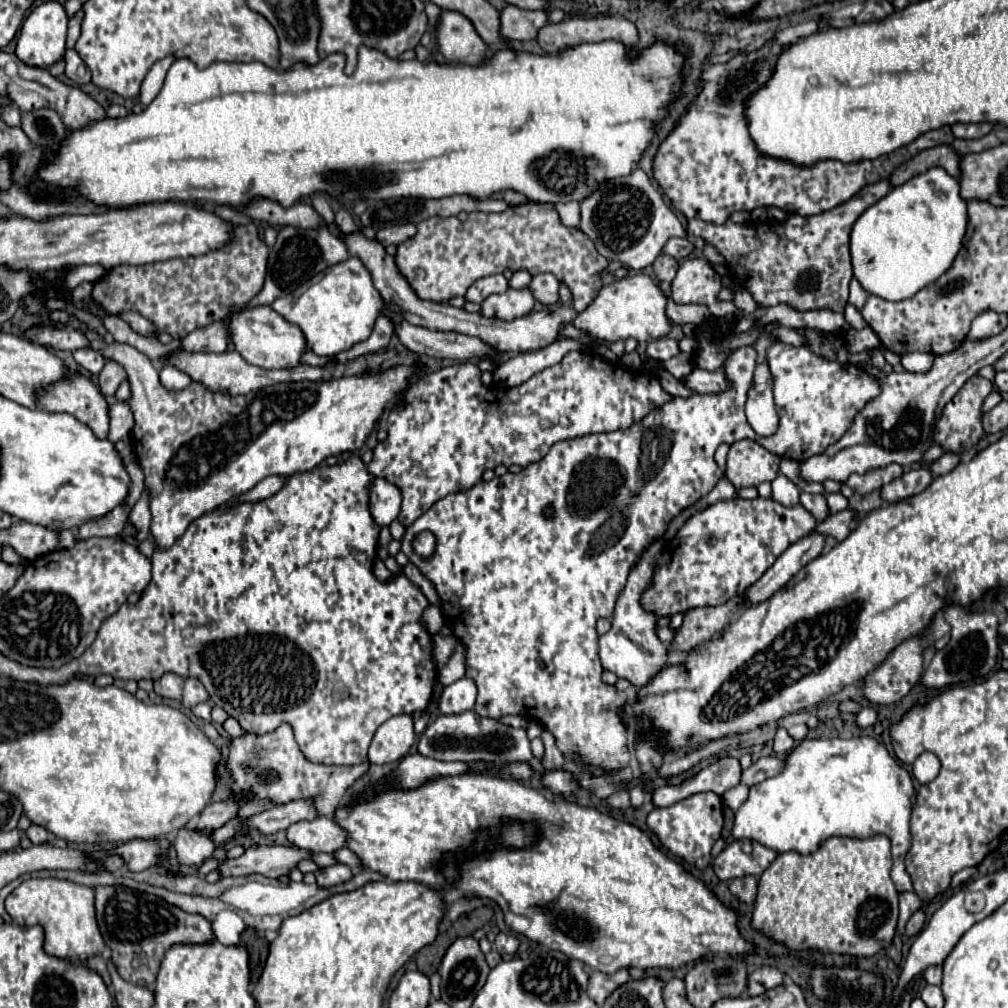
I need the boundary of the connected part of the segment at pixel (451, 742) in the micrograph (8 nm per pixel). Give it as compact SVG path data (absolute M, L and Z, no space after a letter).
M475 709L457 713L457 715L437 715L433 723L427 725L423 731L417 751L421 755L439 759L439 761L463 761L463 763L473 763L473 761L483 761L483 763L495 763L495 765L505 765L505 763L517 763L517 761L529 761L533 757L531 745L527 731L523 727L507 727L499 719L491 717L481 717Z

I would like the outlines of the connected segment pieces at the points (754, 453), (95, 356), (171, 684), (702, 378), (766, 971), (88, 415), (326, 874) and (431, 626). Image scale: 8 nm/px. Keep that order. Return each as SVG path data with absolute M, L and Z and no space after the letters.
M753 439L735 441L727 455L727 479L739 487L757 487L763 481L773 481L779 473L779 457Z
M85 347L85 349L77 349L77 351L73 351L73 357L75 357L75 361L77 361L81 367L85 367L85 369L91 371L91 373L99 373L101 367L105 365L103 355L101 355L99 351L91 349L91 347Z
M167 673L155 681L155 693L165 699L181 699L183 693L183 677L175 673Z
M693 367L691 373L683 379L683 385L693 393L719 393L727 389L727 379L721 371L705 371Z
M759 967L759 969L755 969L755 971L749 975L747 995L749 995L749 997L763 995L763 991L781 985L781 981L783 981L783 975L781 975L775 967Z
M81 375L51 385L41 397L41 407L51 413L73 415L89 425L99 439L105 439L109 433L109 405L101 391Z
M335 863L335 865L329 865L329 867L323 867L323 869L315 871L315 879L317 879L319 887L331 887L331 885L349 881L351 875L353 875L351 867L347 867L343 863Z
M429 605L427 611L423 613L423 623L429 633L439 633L439 627L443 627L443 613L439 605Z

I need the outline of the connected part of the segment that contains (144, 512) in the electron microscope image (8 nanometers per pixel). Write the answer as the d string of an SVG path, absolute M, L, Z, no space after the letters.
M145 489L143 495L139 497L139 501L133 505L131 509L131 523L135 527L139 527L139 531L143 531L143 535L139 535L139 539L147 539L149 537L149 525L151 525L151 511L149 511L149 503L151 503L151 491Z

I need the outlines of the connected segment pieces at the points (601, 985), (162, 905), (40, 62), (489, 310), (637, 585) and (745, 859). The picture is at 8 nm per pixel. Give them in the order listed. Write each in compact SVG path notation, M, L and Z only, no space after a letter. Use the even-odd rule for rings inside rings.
M637 968L623 969L615 975L603 975L599 971L591 973L589 977L589 995L595 999L597 1005L603 1005L607 997L621 985L629 983L631 979L639 980L644 977L643 971ZM630 973L630 975L629 975Z
M123 885L95 887L97 923L105 943L113 951L113 963L123 979L139 985L151 985L157 977L163 953L177 943L205 943L213 937L211 923L195 913L185 913L157 895L141 893Z
M47 1L39 7L35 7L29 17L25 19L23 27L21 27L21 35L19 35L19 41L17 41L17 57L25 63L25 65L31 65L31 67L51 67L55 65L57 61L63 59L65 55L65 39L67 39L67 15L65 15L65 9L61 3L57 1Z
M529 287L525 289L507 289L499 295L489 295L481 303L481 315L485 317L497 317L503 321L513 321L517 317L523 317L533 311L535 297Z
M653 541L641 553L637 565L631 569L627 577L625 589L621 591L615 603L611 629L605 635L599 635L599 659L603 669L613 671L617 677L629 679L637 689L643 687L659 669L663 669L669 657L667 647L655 635L655 615L647 615L647 611L639 607L639 595L643 593L643 587L651 583L651 571L655 567L655 559L661 553L661 549L663 549L663 543Z
M739 839L729 843L713 861L715 875L721 881L755 875L759 877L771 861L777 857L777 853L753 839Z

